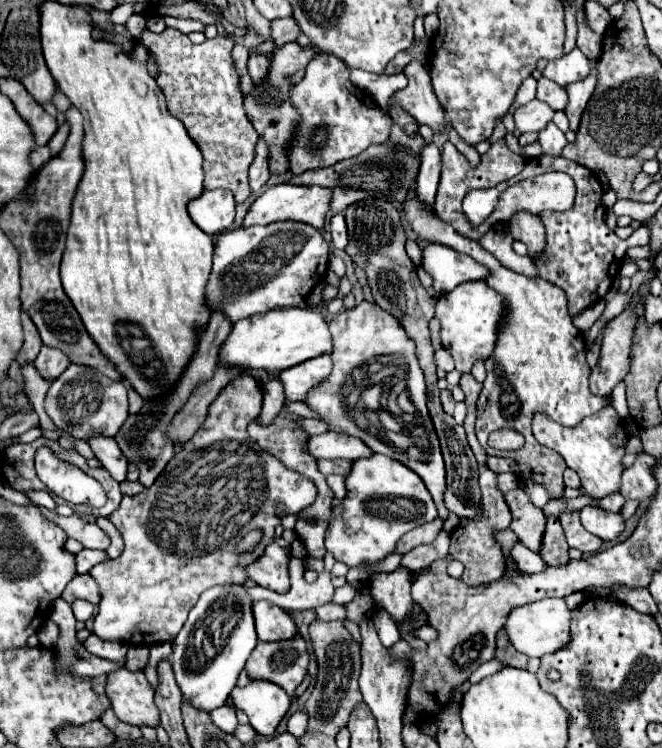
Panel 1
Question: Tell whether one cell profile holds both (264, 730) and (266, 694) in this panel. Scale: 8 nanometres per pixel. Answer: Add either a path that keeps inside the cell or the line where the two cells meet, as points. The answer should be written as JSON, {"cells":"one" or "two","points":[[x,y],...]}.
{"cells":"one","points":[[266,712]]}

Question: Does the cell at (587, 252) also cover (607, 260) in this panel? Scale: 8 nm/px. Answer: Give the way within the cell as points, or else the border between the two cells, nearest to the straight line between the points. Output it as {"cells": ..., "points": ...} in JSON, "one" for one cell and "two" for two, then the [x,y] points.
{"cells":"one","points":[[606,261]]}

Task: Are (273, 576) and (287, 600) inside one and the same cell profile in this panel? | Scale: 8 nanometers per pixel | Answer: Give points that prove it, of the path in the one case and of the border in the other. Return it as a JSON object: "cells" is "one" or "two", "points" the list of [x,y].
{"cells":"two","points":[[257,584],[260,587],[278,592],[279,594],[287,593],[290,590],[290,575],[288,571],[288,565],[290,562],[289,559]]}

